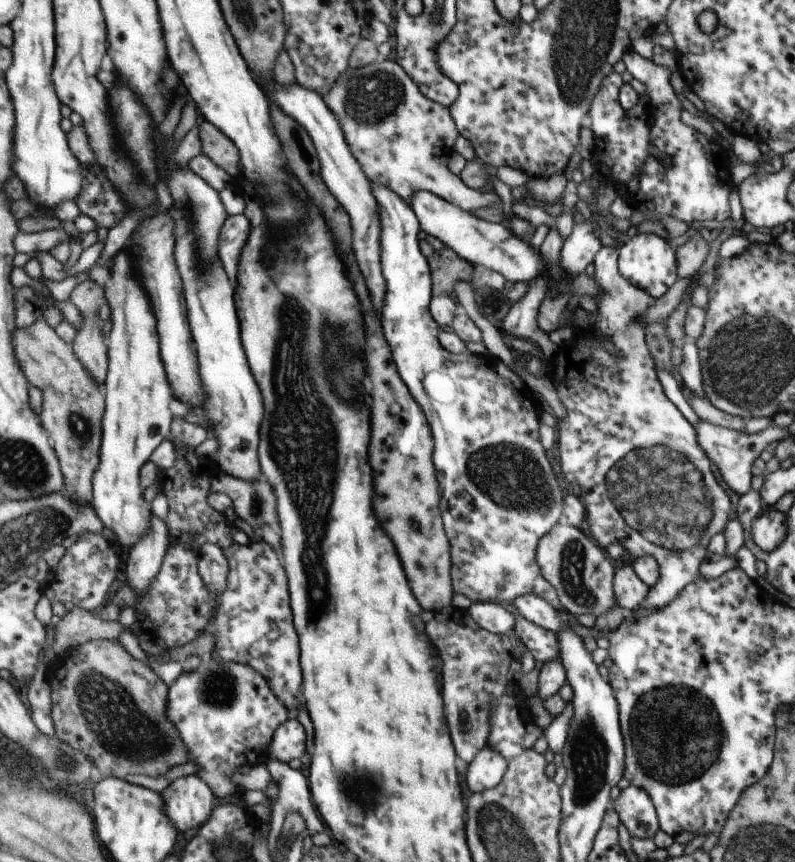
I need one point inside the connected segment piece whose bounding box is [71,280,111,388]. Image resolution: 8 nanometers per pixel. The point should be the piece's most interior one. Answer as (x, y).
(90, 346)

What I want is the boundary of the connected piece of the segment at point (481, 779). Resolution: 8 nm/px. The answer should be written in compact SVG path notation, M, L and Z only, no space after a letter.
M485 744L477 756L471 760L473 764L467 764L467 772L465 772L465 784L471 792L481 792L481 790L491 790L497 788L503 782L505 776L505 766L507 762L503 760L505 756L501 756L499 752L495 752L493 748L489 748L489 744Z

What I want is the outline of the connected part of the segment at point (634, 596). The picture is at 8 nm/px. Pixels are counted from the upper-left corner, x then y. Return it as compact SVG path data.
M621 566L617 568L615 592L619 608L623 608L623 612L631 612L635 610L639 600L649 594L649 586L645 586L645 582L635 574L633 566Z

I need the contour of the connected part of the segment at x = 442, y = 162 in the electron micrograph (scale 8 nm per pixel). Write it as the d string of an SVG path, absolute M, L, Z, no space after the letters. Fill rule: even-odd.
M381 58L365 68L349 70L323 98L341 120L349 148L365 176L373 184L393 190L407 206L417 192L431 192L465 212L501 204L495 192L473 190L459 176L447 172L447 160L459 132L455 118L449 108L429 100L399 62Z

